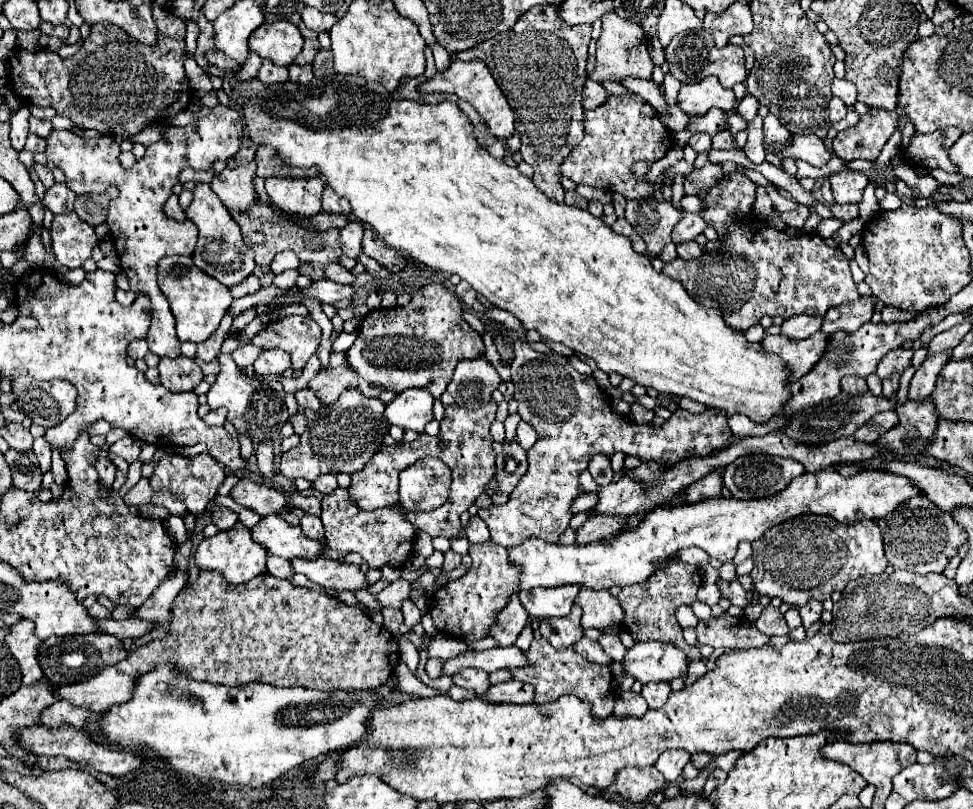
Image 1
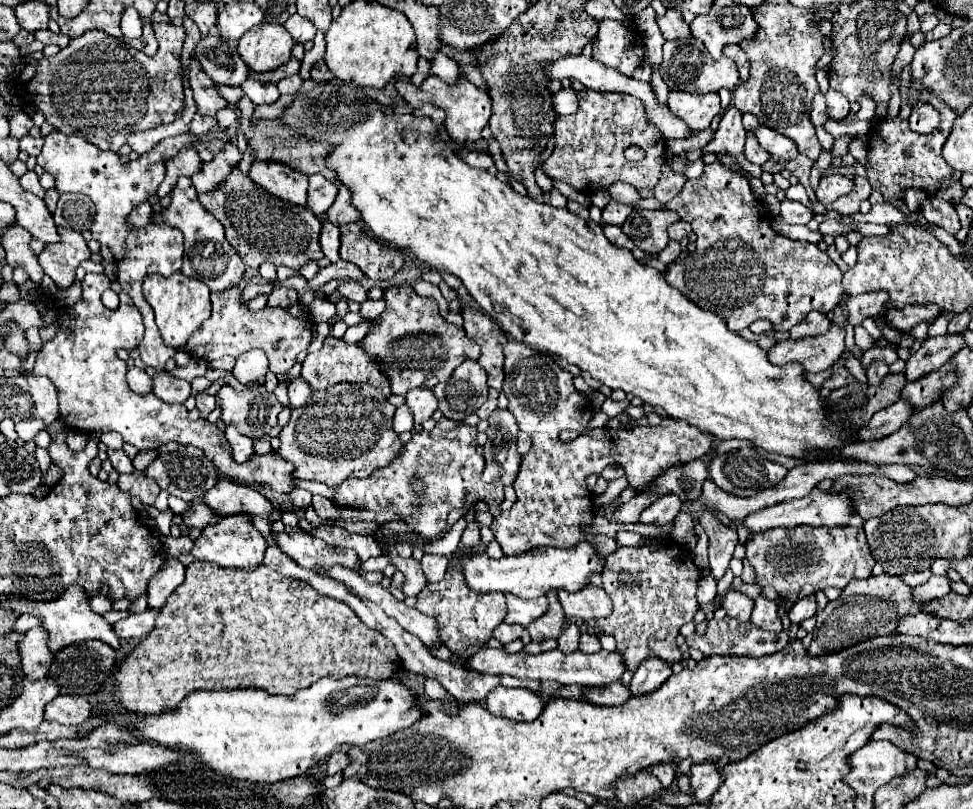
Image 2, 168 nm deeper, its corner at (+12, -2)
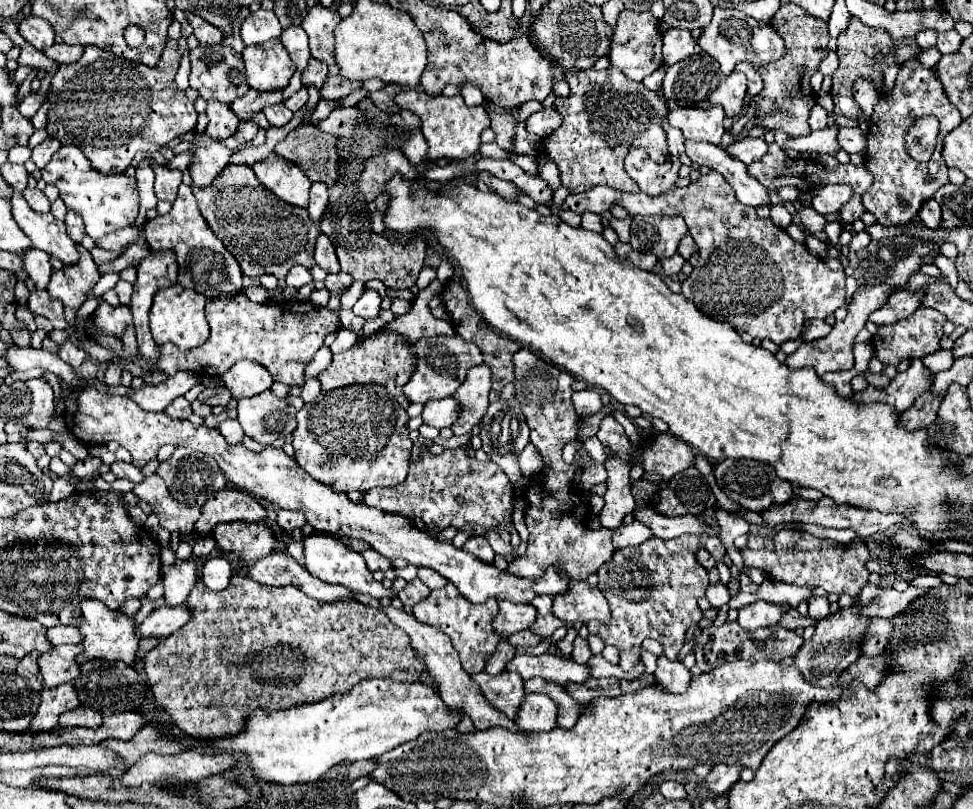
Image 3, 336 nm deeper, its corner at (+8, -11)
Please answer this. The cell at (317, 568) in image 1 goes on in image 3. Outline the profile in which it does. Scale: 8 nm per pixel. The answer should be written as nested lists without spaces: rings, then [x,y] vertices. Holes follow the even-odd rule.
[[[386,607],[384,613],[388,615],[388,619],[390,619],[394,625],[398,625],[400,629],[404,629],[404,631],[410,635],[412,647],[416,649],[418,657],[426,663],[426,671],[428,671],[428,675],[432,677],[432,681],[438,685],[440,695],[442,695],[442,699],[444,699],[446,705],[450,705],[450,707],[454,707],[454,709],[460,707],[460,709],[474,721],[474,727],[476,727],[478,731],[484,731],[484,729],[488,729],[488,727],[506,727],[506,729],[510,729],[510,731],[520,731],[514,721],[510,721],[510,719],[506,719],[506,715],[502,715],[502,711],[498,711],[498,709],[490,707],[490,703],[486,703],[480,687],[478,687],[478,685],[470,679],[470,675],[462,669],[462,663],[460,663],[458,653],[454,651],[450,639],[446,639],[446,635],[442,635],[442,631],[438,631],[438,629],[426,625],[426,623],[416,621],[414,615],[412,615],[412,613],[406,613],[404,609]]]

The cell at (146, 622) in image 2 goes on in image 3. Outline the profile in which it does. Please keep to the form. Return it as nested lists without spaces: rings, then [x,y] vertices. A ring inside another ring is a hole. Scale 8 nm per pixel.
[[[186,605],[160,607],[138,625],[140,637],[168,637],[190,621],[190,609]]]

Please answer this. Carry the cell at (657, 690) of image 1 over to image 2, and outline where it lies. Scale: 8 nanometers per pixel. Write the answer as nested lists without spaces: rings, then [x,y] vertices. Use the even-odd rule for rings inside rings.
[[[648,658],[634,672],[630,692],[638,696],[650,694],[658,690],[670,678],[670,674],[672,674],[672,668],[666,666],[666,662],[658,662],[658,658]]]

